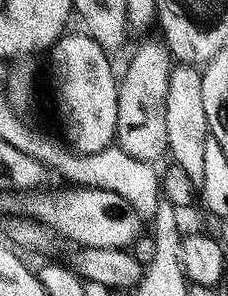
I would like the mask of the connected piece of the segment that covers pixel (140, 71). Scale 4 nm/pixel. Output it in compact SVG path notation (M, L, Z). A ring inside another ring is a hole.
M155 37L155 39L147 38L145 41L147 43L142 43L134 51L134 56L130 59L130 64L126 67L126 76L121 76L120 82L118 84L118 116L116 117L116 129L118 134L116 136L117 146L121 147L124 153L128 153L132 157L136 157L140 161L148 161L149 163L154 163L158 161L158 158L163 154L164 156L168 151L168 81L170 80L170 68L172 66L172 56L170 54L169 47L166 46L165 42L161 38Z

